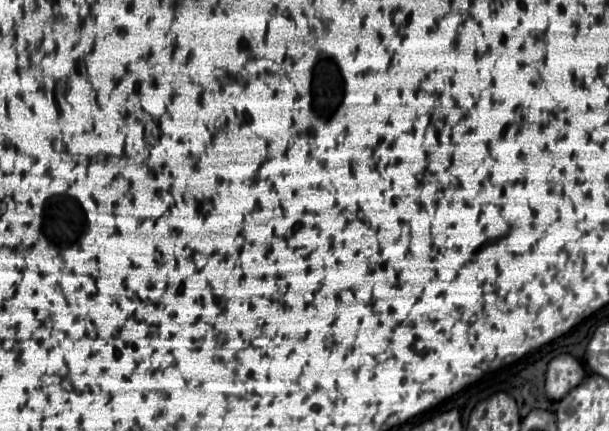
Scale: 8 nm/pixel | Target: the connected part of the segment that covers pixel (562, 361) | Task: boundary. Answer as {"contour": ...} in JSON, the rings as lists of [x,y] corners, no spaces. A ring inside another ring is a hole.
{"contour":[[[561,354],[549,362],[545,378],[545,394],[549,400],[561,400],[573,390],[573,386],[581,384],[585,370],[571,354]]]}

